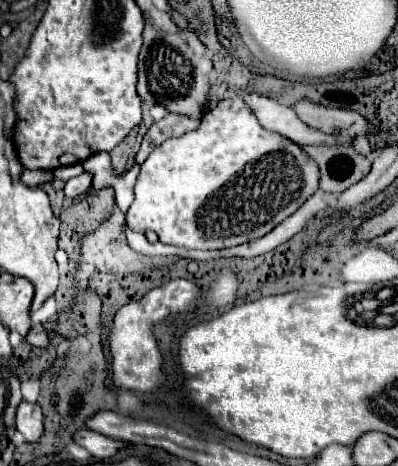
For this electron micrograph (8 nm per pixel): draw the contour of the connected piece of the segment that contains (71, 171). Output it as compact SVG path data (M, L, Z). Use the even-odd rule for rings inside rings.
M76 163L70 166L63 166L53 171L55 179L67 182L69 179L80 175L84 171L81 163Z

